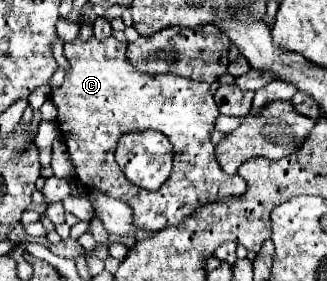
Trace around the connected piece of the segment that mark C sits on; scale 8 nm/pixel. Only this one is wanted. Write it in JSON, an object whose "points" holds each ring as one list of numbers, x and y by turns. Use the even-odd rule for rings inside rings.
{"points":[[114,36,108,40,98,42,96,38,84,42,80,38,64,44,64,56,72,64,72,70,66,74,66,80,60,88,52,92,52,100,58,108,58,126,62,132,62,138,68,146,68,156,72,166,76,168,76,180,84,186,86,192,100,190,106,196,118,198,126,202,134,210,134,220,138,226,144,226,148,230,162,230,166,226,176,226,184,218,192,216,198,208,204,204,214,204,224,198,238,198,246,192,246,182,240,176,228,176,216,162,214,156,214,144,210,142,210,136,214,132,216,118,220,116,218,106,212,98,210,86,204,82,192,82,180,76,146,76,140,74,128,64,126,56,126,42,118,42],[142,130,156,130,162,132,170,144,174,146,174,166,170,178,154,192,142,190,140,186,132,184,124,172,118,168,114,160,114,152,118,146,120,136,128,132,142,132]]}

